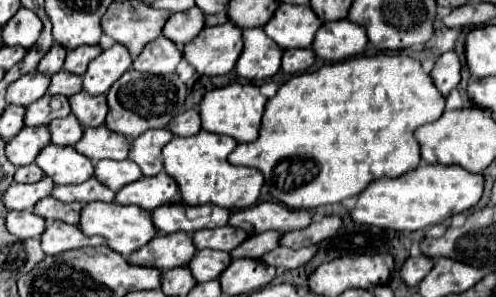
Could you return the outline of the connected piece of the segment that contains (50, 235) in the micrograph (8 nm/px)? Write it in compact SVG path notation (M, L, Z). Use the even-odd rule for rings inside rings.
M52 222L46 226L42 234L42 250L50 256L56 256L66 250L84 248L84 246L100 246L106 240L100 236L86 236L78 226L66 222Z

